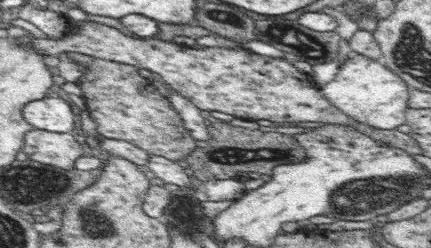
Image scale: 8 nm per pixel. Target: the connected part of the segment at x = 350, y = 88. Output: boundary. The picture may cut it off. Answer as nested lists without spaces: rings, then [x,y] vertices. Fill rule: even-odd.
[[[355,53],[339,65],[334,80],[322,85],[320,89],[324,97],[336,108],[372,128],[390,130],[406,123],[405,112],[409,109],[410,88],[404,79],[386,68],[381,60]]]

